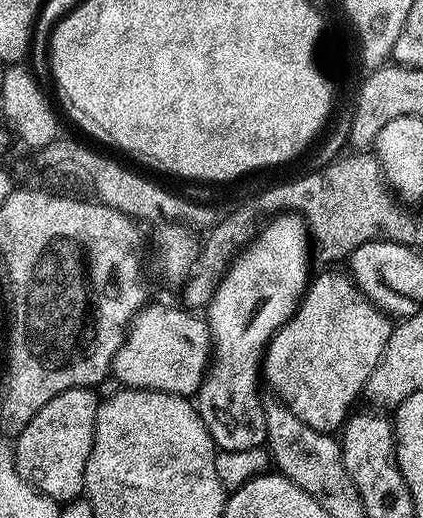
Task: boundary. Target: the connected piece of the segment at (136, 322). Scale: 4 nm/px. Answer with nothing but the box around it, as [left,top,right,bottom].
[112,304,213,398]

